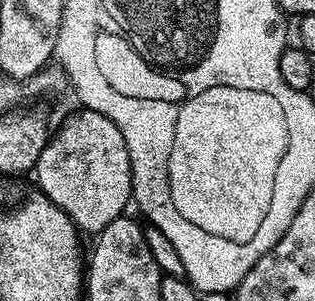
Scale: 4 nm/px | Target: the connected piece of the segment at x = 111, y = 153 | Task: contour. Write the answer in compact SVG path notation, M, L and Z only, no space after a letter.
M78 108L58 130L55 129L45 148L41 150L40 159L34 169L35 176L43 194L64 210L80 229L90 233L90 236L96 236L112 220L121 217L133 197L131 160L128 159L127 144L124 143L120 128L106 116L85 108Z

